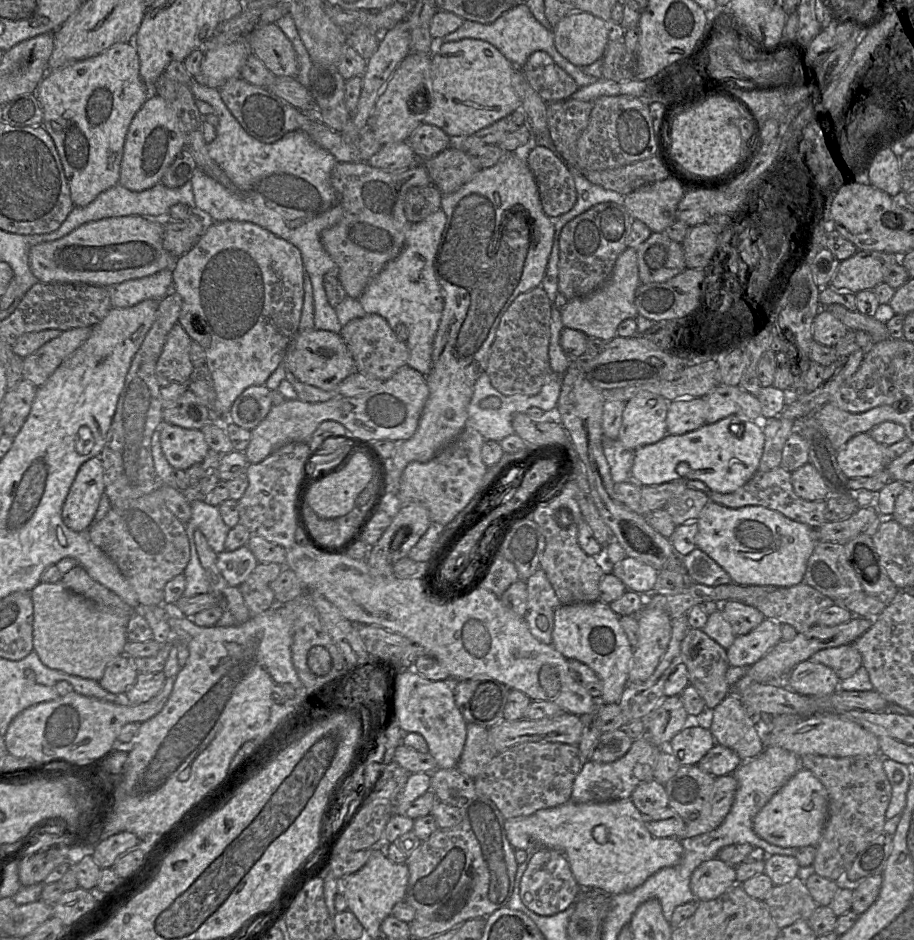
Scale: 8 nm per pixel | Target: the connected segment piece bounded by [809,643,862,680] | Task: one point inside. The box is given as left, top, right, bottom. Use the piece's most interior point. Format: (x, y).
(845, 660)

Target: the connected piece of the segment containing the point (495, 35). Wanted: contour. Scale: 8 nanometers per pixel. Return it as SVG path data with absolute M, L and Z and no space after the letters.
M524 1L517 3L514 7L504 12L499 18L490 24L482 24L475 21L464 20L462 25L455 31L441 37L435 38L439 43L442 41L457 41L463 38L481 39L495 46L515 67L522 68L529 56L535 51L545 51L555 63L568 73L577 83L578 87L587 86L598 79L588 75L579 66L572 64L564 58L556 49L552 29L545 28L536 20Z

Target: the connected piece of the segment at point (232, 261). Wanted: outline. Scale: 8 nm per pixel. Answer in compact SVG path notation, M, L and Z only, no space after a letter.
M223 221L214 222L205 230L198 243L187 253L179 257L173 265L173 290L182 298L179 324L189 337L200 344L206 354L206 365L213 379L216 401L212 421L214 425L225 428L227 415L237 397L248 387L265 385L270 375L283 362L289 344L299 332L300 318L304 301L304 265L299 249L269 230L250 222Z

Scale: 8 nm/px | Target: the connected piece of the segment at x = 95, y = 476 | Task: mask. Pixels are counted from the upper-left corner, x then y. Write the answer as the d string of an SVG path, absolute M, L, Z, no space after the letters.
M99 456L84 462L62 507L64 524L75 532L87 532L105 493L104 469Z

